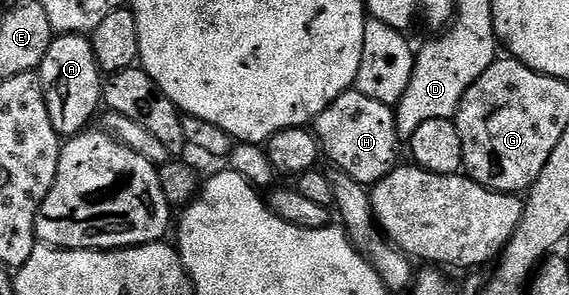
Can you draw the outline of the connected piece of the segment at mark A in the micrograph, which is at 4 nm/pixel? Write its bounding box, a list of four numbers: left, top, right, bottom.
[39,34,103,136]

